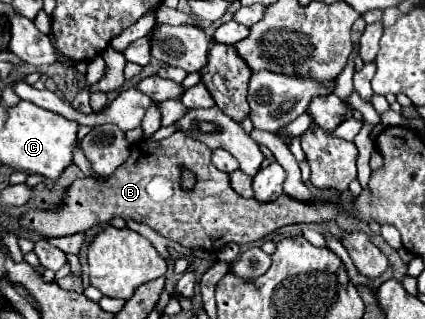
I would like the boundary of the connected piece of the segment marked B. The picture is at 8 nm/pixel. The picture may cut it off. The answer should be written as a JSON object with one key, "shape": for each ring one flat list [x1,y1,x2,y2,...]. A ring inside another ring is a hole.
{"shape":[[176,132,160,142,138,140,134,142,128,160,104,182,82,178,66,190,66,200,58,210,34,210,28,212,20,224,26,230,40,232,42,236,70,236,84,232,100,222,110,222,114,216,124,220,136,220,148,224,164,238,176,240,186,248,202,248,206,252,218,252,224,244,252,244,286,224,298,222,326,222,340,212,334,204,296,204,288,196,280,196,274,204,256,204,252,198,238,196,228,184,228,174,220,172,210,162,212,150,184,132],[180,168,188,168,198,176,192,192,180,190]]}

